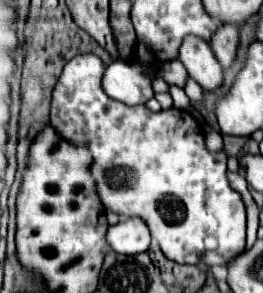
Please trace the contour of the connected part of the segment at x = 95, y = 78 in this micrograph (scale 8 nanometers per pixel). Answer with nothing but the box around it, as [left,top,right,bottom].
[50,55,246,265]

